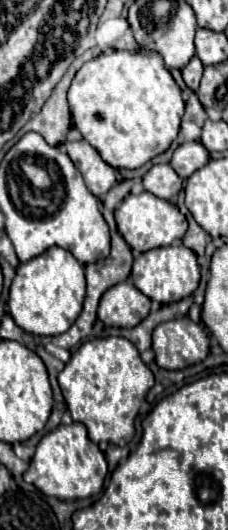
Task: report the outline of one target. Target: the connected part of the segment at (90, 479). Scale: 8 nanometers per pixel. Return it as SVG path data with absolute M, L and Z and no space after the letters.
M74 422L70 426L60 424L56 430L48 432L40 440L36 454L32 456L30 468L24 474L24 480L34 484L46 496L54 496L60 500L78 500L100 494L106 474L108 474L108 466L104 454L88 438L86 426Z

